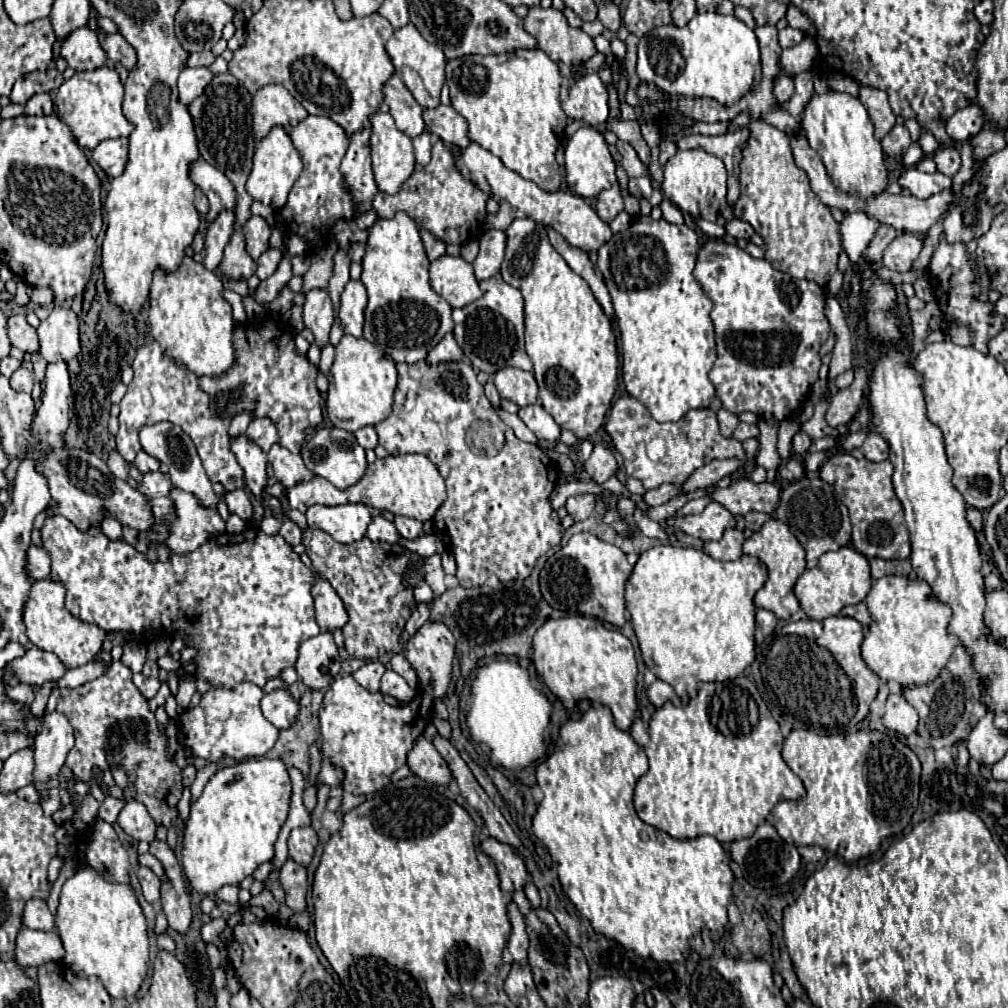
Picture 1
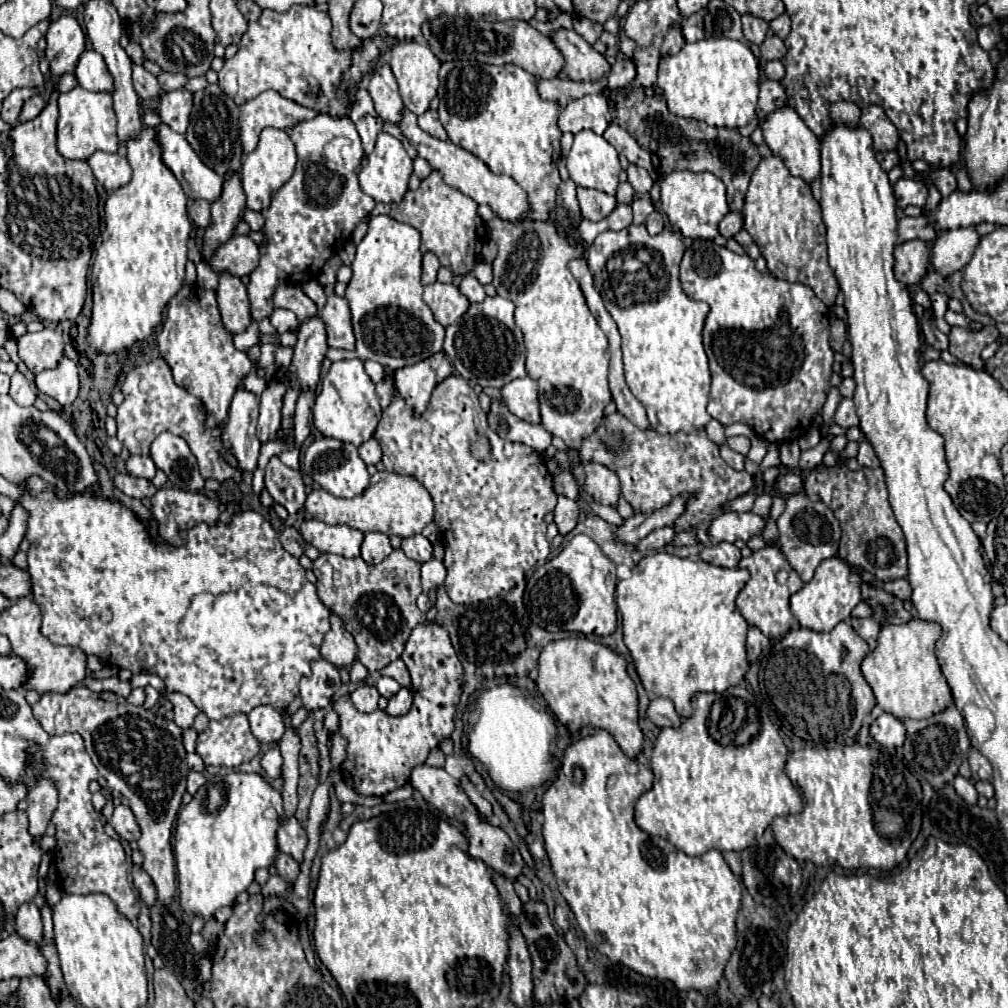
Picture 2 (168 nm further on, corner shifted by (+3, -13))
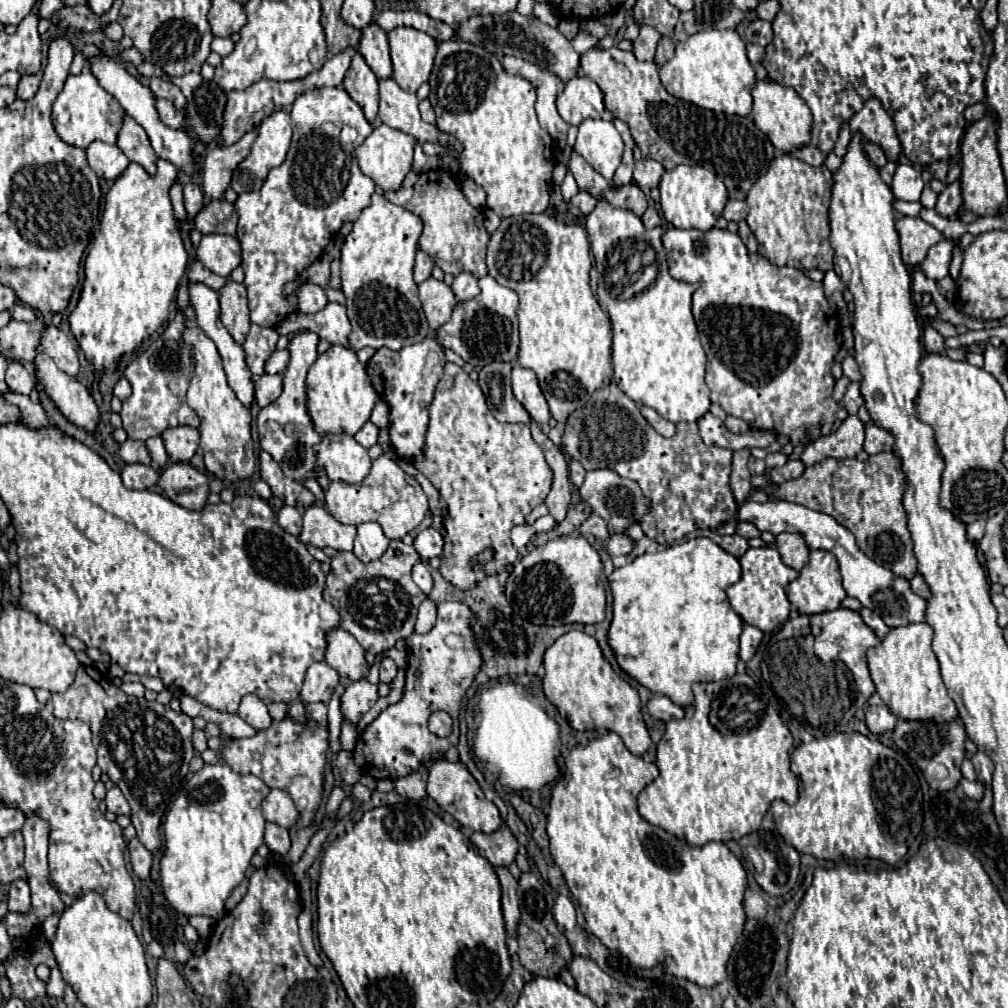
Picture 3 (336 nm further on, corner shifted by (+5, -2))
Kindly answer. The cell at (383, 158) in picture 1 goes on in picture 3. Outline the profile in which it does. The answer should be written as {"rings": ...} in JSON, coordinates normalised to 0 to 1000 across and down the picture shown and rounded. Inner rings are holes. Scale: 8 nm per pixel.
{"rings":[[[374,123],[370,127],[370,131],[362,137],[362,141],[354,147],[352,155],[356,161],[356,167],[362,175],[366,175],[376,187],[380,188],[394,188],[400,183],[400,177],[404,175],[404,171],[408,169],[408,161],[410,161],[410,145],[412,145],[412,137],[392,129],[384,123]]]}

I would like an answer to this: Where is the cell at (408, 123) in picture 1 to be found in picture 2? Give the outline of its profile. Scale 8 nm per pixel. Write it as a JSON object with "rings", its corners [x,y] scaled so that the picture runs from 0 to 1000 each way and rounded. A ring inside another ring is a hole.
{"rings":[[[378,64],[372,74],[368,74],[364,90],[372,102],[374,112],[386,120],[386,122],[396,122],[398,112],[400,112],[400,100],[394,88],[394,80],[388,72],[386,64]]]}

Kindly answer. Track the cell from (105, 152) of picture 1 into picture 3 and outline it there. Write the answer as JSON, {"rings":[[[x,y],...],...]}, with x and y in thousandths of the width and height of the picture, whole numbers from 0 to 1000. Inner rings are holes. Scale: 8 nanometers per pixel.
{"rings":[[[92,141],[86,147],[86,161],[94,173],[104,179],[114,179],[128,163],[126,155],[116,145],[104,141]]]}

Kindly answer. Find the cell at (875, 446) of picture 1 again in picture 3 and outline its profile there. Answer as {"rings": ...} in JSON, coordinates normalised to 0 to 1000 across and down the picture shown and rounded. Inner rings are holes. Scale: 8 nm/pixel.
{"rings":[[[860,421],[858,423],[858,438],[856,438],[856,446],[860,450],[872,450],[872,448],[882,448],[886,440],[886,433],[884,429],[870,425],[868,421]]]}

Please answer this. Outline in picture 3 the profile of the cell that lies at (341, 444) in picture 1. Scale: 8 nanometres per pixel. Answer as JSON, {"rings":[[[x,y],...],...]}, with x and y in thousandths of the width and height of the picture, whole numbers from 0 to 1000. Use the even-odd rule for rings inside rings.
{"rings":[[[322,431],[313,444],[314,460],[322,466],[326,476],[358,478],[368,464],[364,446],[346,431]]]}

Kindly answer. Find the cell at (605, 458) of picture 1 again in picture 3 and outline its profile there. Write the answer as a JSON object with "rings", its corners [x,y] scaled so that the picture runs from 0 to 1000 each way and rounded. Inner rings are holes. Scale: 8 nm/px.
{"rings":[[[594,464],[594,466],[584,466],[580,470],[580,478],[574,484],[576,494],[586,502],[590,510],[602,516],[606,528],[616,528],[620,526],[626,518],[636,518],[636,512],[642,508],[640,492],[636,492],[636,486],[632,480],[624,474],[616,474],[612,468],[604,464]]]}

